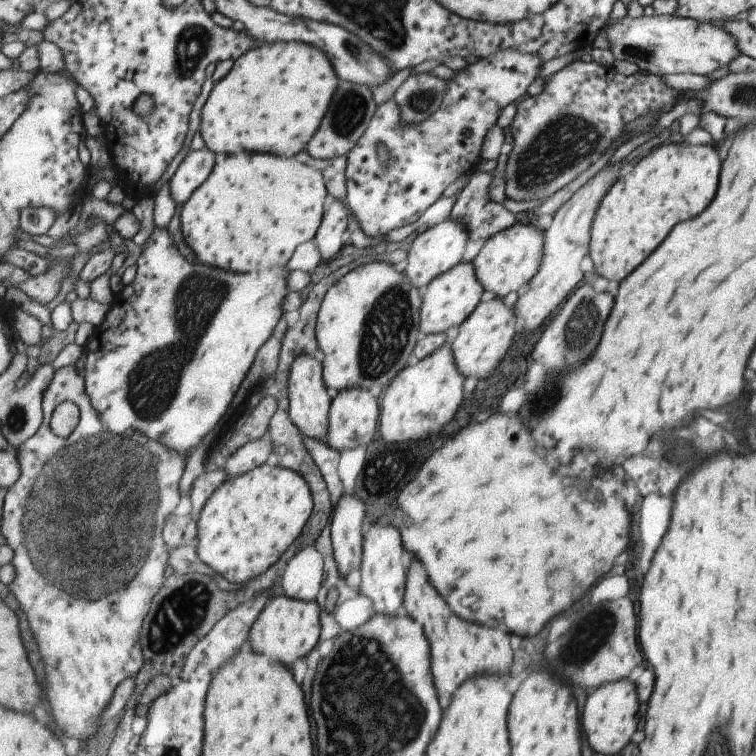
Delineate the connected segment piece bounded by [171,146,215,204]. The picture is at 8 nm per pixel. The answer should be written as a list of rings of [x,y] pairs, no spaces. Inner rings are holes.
[[[209,147],[191,151],[179,165],[172,178],[172,195],[179,204],[185,204],[193,193],[211,176],[215,168],[215,154]]]

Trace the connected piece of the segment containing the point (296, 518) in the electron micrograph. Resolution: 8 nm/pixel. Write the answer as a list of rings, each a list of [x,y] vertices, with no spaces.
[[[265,463],[241,476],[231,477],[209,498],[197,520],[199,556],[210,566],[211,572],[230,580],[233,586],[248,584],[271,569],[291,550],[294,542],[303,534],[313,509],[312,487],[302,474],[293,469]]]

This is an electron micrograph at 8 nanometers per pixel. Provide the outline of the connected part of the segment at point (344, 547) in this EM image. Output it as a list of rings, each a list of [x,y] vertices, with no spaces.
[[[345,492],[331,518],[334,555],[345,577],[351,568],[361,568],[364,549],[361,530],[365,522],[365,502],[354,493]]]

